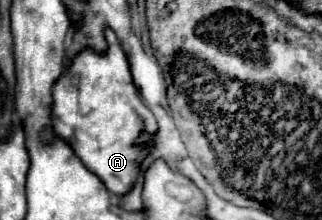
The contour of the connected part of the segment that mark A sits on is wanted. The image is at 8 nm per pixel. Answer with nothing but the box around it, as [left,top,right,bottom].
[52,30,156,196]

